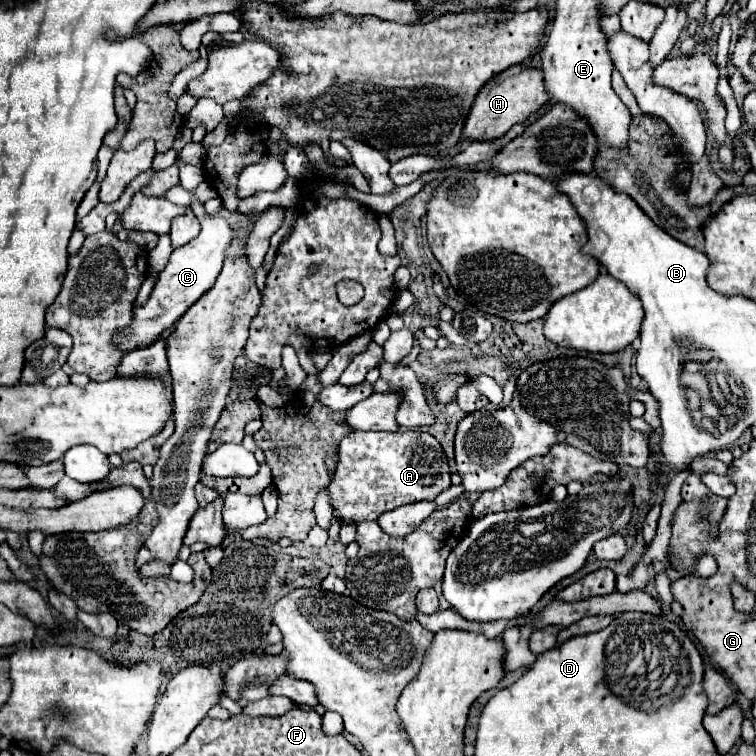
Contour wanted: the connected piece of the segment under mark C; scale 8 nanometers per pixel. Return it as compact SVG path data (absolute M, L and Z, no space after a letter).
M190 204L193 214L201 224L201 232L197 238L187 242L185 246L173 250L165 270L159 274L159 280L147 300L145 306L133 308L133 324L129 326L129 336L121 336L117 344L125 348L125 352L139 348L141 344L149 344L149 340L157 340L163 332L171 330L173 324L215 284L225 260L225 250L235 242L235 230L223 216L209 216L201 204Z

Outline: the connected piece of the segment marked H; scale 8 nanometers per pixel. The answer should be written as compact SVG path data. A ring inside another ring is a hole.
M511 66L491 78L475 96L473 106L465 118L461 140L491 140L501 138L513 124L525 122L531 112L545 104L545 90L541 84L541 68Z

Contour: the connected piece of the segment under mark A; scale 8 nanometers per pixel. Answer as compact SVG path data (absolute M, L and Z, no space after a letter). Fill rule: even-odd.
M421 430L399 432L351 432L339 444L339 464L329 484L333 512L341 522L357 524L361 520L377 520L383 512L395 510L403 504L435 500L437 494L451 486L449 464L441 444Z

